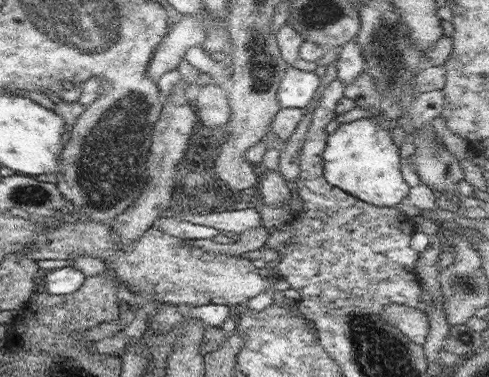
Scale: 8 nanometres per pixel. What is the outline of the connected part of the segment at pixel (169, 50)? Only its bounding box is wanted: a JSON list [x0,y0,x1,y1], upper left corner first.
[147,16,207,81]

